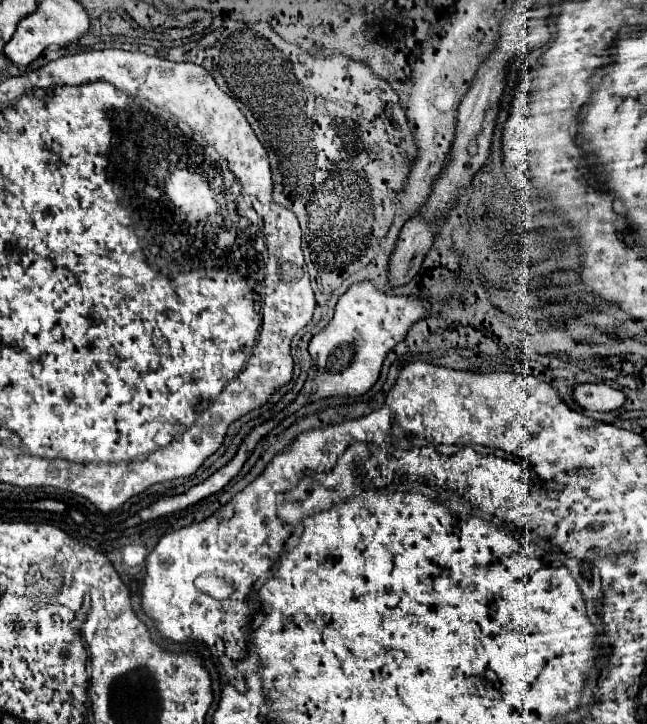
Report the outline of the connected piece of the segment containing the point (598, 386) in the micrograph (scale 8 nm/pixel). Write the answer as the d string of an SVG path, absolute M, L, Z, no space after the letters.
M581 383L573 389L573 399L589 411L613 411L625 403L625 395L605 383Z

